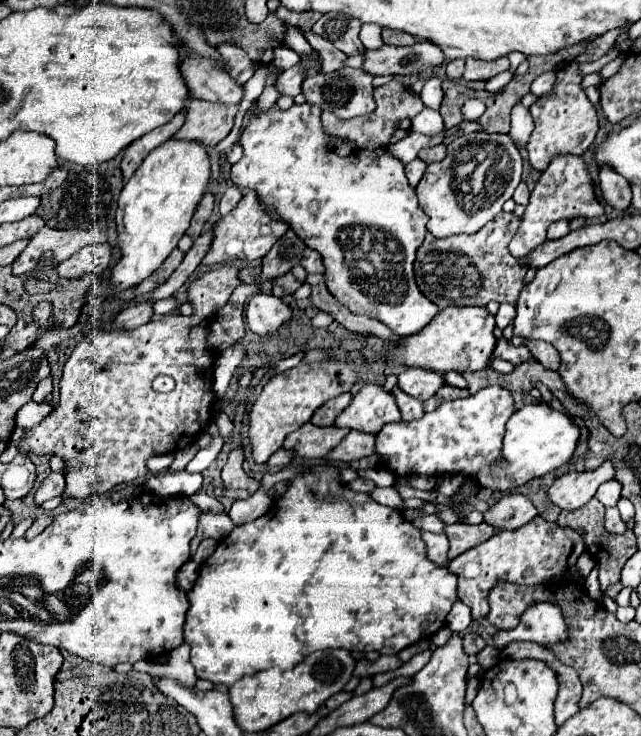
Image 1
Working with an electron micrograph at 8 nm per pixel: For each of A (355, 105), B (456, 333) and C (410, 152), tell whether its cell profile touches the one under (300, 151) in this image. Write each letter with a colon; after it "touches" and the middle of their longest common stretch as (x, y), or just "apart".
A: touches (314, 105)
B: touches (422, 328)
C: touches (395, 156)

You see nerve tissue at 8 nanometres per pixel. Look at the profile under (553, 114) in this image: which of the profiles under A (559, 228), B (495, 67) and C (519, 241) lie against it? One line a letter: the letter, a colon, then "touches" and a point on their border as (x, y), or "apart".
A: apart
B: apart
C: touches (557, 155)

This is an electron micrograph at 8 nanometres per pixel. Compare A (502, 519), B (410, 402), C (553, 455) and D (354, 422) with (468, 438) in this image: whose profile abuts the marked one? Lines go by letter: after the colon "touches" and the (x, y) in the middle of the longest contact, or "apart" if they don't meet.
A: apart
B: touches (413, 419)
C: touches (502, 443)
D: touches (386, 424)

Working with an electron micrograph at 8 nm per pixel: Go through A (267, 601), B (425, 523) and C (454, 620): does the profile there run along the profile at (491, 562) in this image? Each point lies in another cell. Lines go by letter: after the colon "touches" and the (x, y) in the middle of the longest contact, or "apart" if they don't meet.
A: touches (456, 581)
B: apart
C: touches (467, 606)

